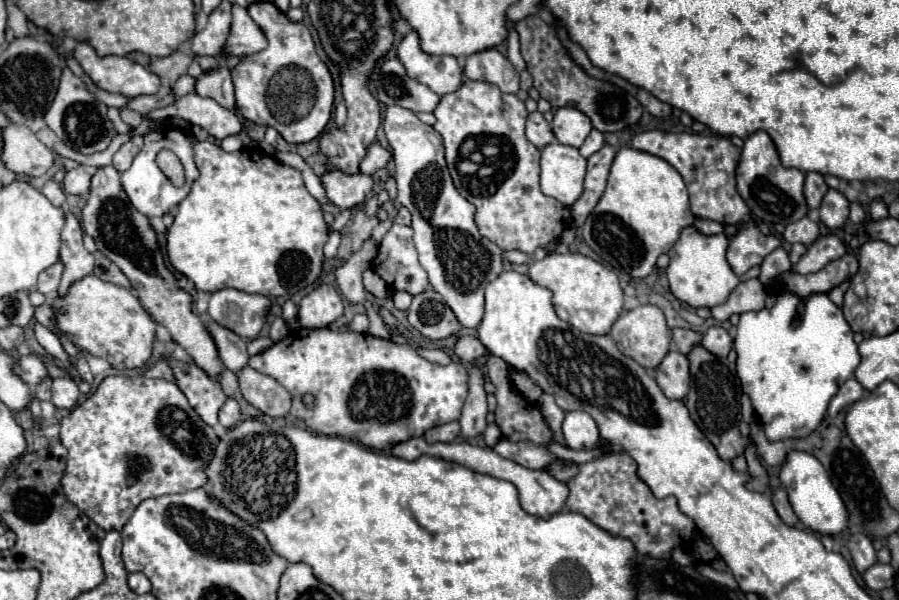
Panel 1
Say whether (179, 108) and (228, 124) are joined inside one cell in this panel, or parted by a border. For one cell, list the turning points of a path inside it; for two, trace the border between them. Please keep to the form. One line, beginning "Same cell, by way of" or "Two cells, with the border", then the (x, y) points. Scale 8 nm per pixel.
Same cell, by way of (206, 105)

